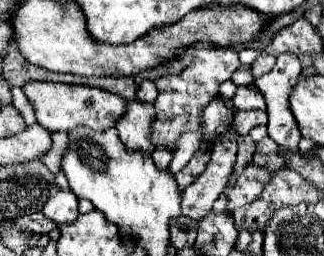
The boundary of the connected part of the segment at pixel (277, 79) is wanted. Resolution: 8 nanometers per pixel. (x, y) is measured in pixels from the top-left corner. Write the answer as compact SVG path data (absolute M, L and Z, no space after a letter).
M283 54L277 58L277 64L271 72L267 72L263 78L255 80L255 86L259 88L259 92L263 94L265 102L267 102L267 116L269 116L269 124L267 124L267 130L269 130L269 136L283 148L283 150L289 150L293 154L299 154L297 150L297 144L301 140L301 134L299 134L299 128L297 128L297 122L295 122L295 116L291 114L289 110L289 94L293 92L297 80L299 80L299 74L301 74L301 62L299 58L291 56L291 54Z

